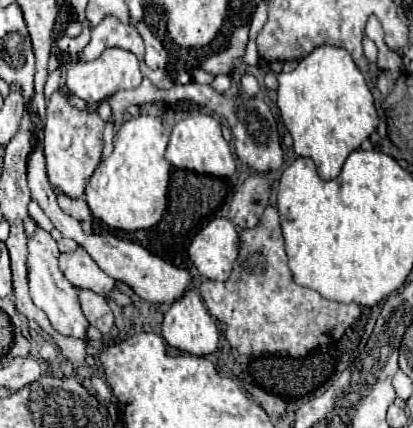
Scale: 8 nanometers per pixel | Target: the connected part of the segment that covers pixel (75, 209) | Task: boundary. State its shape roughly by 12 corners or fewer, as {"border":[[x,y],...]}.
{"border":[[56,192],[60,208],[76,220],[94,220],[84,198]]}

